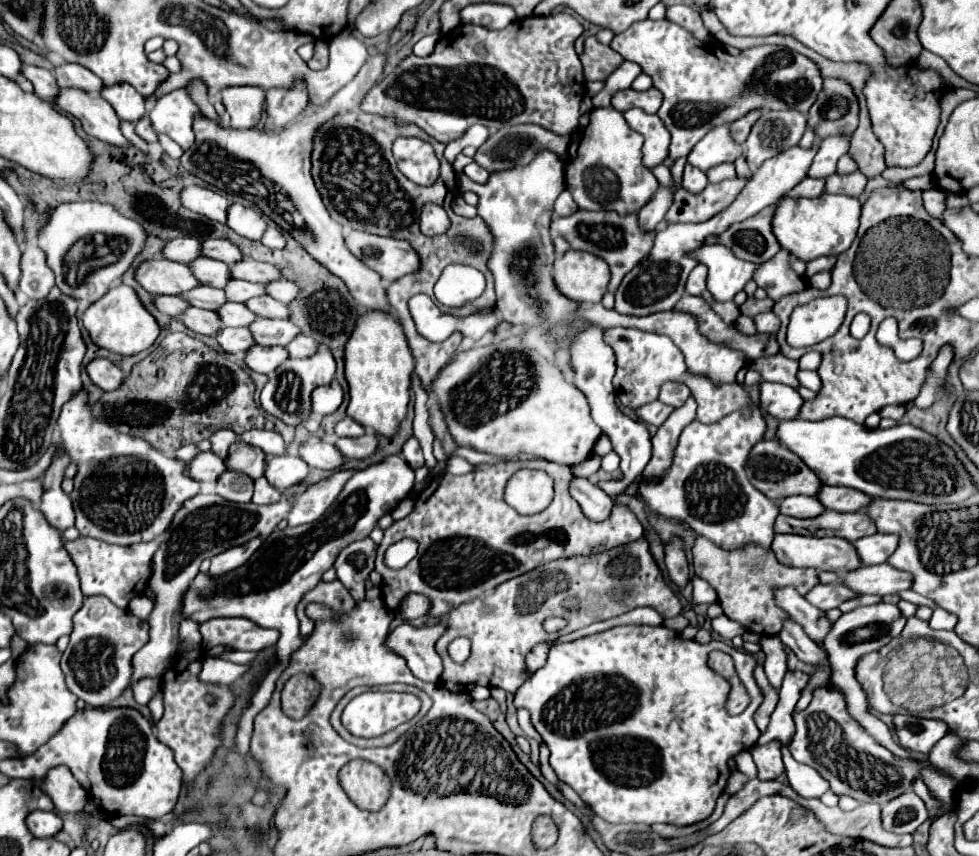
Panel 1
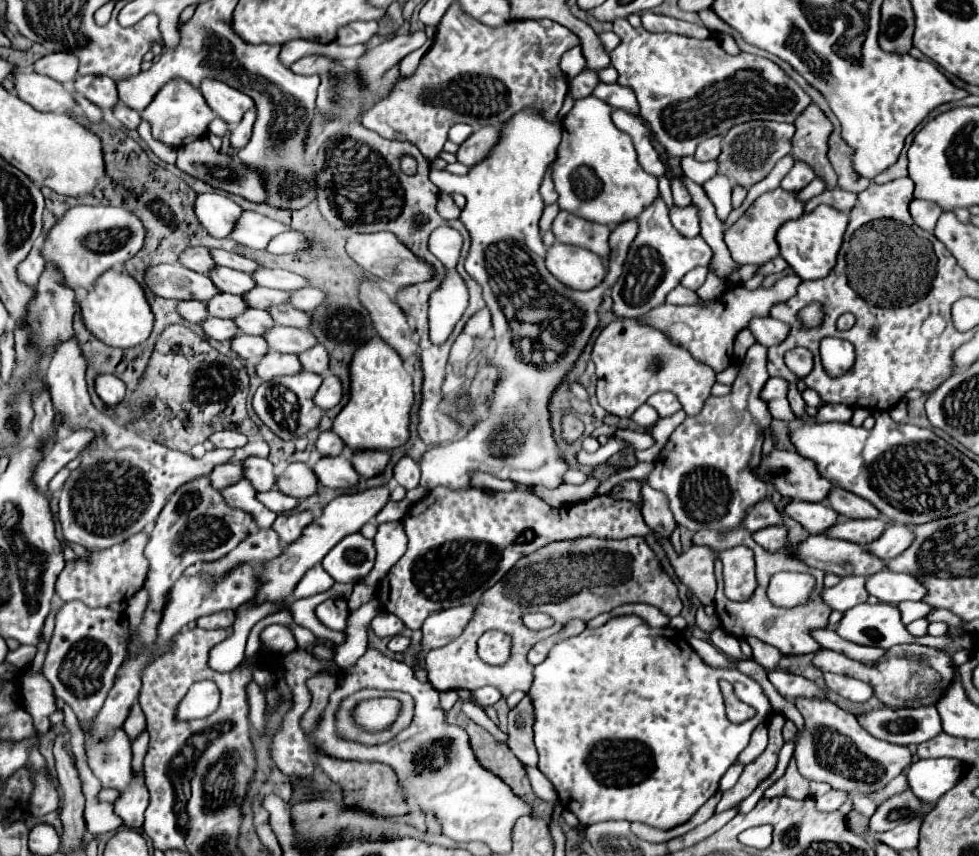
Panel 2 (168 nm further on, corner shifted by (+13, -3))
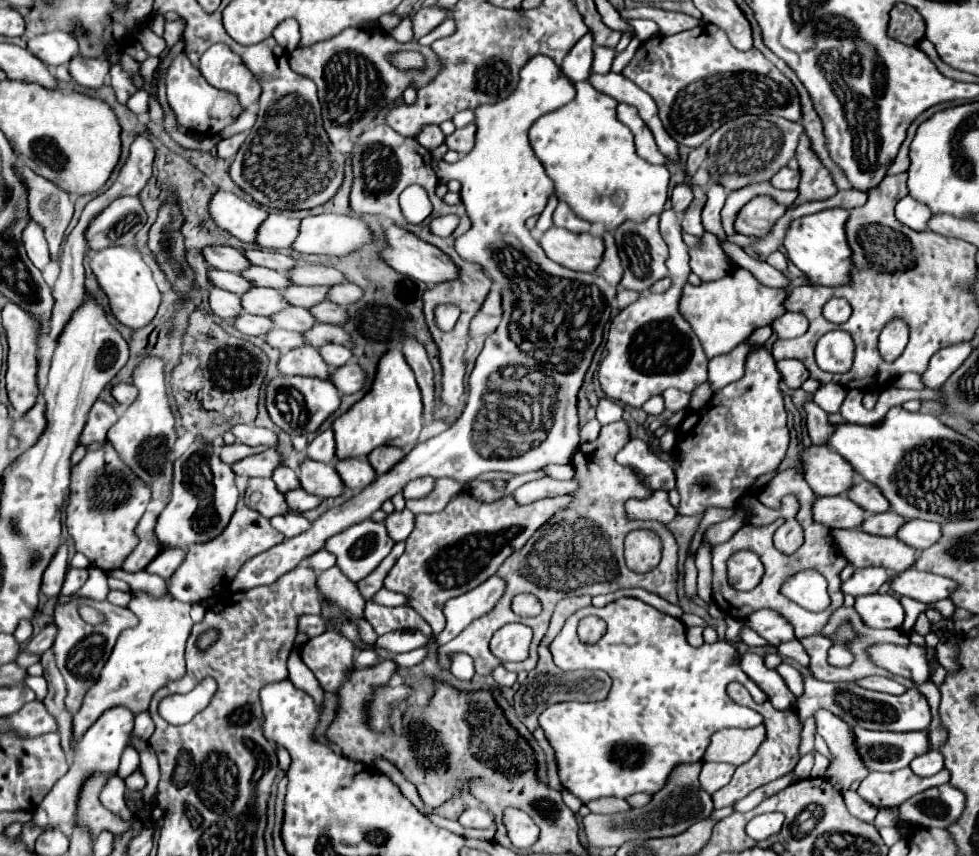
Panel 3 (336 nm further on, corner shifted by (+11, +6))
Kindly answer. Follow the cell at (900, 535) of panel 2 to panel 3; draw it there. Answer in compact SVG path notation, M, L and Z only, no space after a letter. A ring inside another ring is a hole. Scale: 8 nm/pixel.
M909 520L909 524L897 532L897 538L917 550L925 550L941 538L941 526L925 520Z

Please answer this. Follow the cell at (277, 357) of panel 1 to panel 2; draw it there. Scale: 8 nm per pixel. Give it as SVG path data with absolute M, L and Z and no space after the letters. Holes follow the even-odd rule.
M275 351L265 353L255 365L255 373L263 381L269 381L271 377L279 377L279 375L299 373L299 371L301 371L301 365L299 365L297 355L285 355L285 353L275 353Z

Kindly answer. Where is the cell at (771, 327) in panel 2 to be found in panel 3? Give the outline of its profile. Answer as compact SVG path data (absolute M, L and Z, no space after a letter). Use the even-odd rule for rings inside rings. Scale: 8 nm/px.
M785 312L783 316L779 316L777 320L773 320L771 328L773 332L779 334L779 338L799 338L807 332L807 320L801 314L793 314L793 312Z

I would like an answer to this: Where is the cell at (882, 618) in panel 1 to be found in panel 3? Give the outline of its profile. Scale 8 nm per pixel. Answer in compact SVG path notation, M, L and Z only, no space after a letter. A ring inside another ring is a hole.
M867 594L855 598L855 610L871 628L901 628L905 612L893 594Z

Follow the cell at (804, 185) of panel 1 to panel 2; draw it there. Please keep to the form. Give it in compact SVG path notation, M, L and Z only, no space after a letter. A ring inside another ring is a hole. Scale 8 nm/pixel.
M777 187L777 189L761 195L759 199L755 199L751 209L735 225L729 227L731 257L739 265L765 265L771 259L775 259L779 255L779 247L775 241L775 233L777 233L779 225L783 225L783 221L803 215L803 209L805 209L805 203L797 197L797 191L785 191L785 189Z

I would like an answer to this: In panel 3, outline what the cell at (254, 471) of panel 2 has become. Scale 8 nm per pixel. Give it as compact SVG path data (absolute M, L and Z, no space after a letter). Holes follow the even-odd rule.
M281 466L277 468L277 472L273 474L273 482L277 484L277 488L281 492L289 492L293 488L301 488L301 482L299 482L299 476L295 470L287 468L287 466Z

